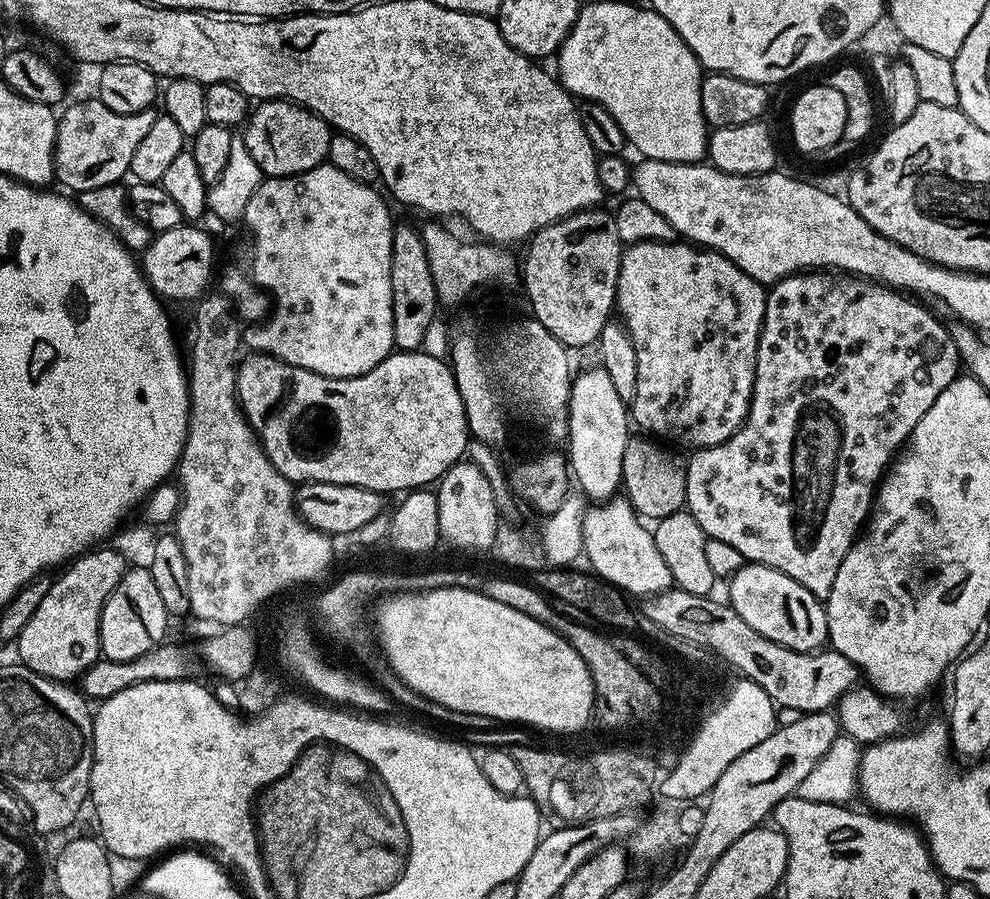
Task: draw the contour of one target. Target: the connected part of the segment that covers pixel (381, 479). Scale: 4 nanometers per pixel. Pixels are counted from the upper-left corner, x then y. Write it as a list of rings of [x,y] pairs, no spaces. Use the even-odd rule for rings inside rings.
[[[422,350],[414,352],[393,351],[374,370],[370,370],[361,376],[350,378],[330,378],[322,374],[314,374],[310,370],[302,370],[298,366],[290,366],[286,361],[277,356],[271,356],[265,352],[252,352],[241,359],[236,370],[236,395],[240,397],[240,408],[252,429],[257,434],[264,453],[270,458],[270,462],[281,472],[287,480],[293,482],[326,482],[327,484],[349,484],[350,486],[362,486],[366,490],[374,490],[381,494],[388,492],[407,493],[409,490],[424,490],[435,485],[440,477],[446,475],[449,470],[465,455],[470,441],[468,419],[462,402],[462,394],[456,385],[456,375],[444,360],[434,358]]]

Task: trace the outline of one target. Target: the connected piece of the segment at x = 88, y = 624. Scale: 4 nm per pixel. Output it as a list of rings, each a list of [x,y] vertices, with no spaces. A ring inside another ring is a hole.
[[[100,546],[77,556],[64,570],[60,577],[57,575],[53,579],[49,593],[39,603],[26,626],[22,627],[14,647],[20,651],[19,663],[42,674],[47,680],[76,682],[89,666],[101,659],[102,610],[114,586],[118,586],[124,577],[126,565],[122,555],[112,546]]]

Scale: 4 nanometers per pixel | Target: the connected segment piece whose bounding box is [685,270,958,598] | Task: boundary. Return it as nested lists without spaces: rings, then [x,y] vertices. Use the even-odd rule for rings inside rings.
[[[831,270],[798,272],[794,276],[787,276],[779,280],[776,284],[771,285],[771,287],[767,289],[764,301],[766,302],[766,310],[764,311],[764,321],[762,322],[762,330],[758,338],[758,358],[756,359],[758,394],[752,397],[750,410],[748,411],[748,417],[744,419],[744,425],[739,428],[730,439],[726,442],[722,442],[718,446],[710,446],[709,448],[693,451],[691,455],[689,455],[692,457],[689,458],[688,464],[686,463],[685,471],[686,508],[698,522],[698,526],[702,526],[705,536],[718,539],[720,542],[726,542],[729,546],[734,546],[734,548],[744,556],[745,561],[770,566],[774,570],[778,570],[782,574],[794,578],[794,582],[806,586],[806,590],[810,590],[810,594],[827,598],[830,594],[830,590],[834,586],[834,578],[838,578],[838,566],[842,566],[842,558],[846,558],[846,554],[852,549],[852,545],[856,542],[858,533],[865,527],[870,515],[870,509],[874,504],[877,487],[885,475],[886,469],[889,467],[894,454],[899,453],[902,445],[907,441],[908,435],[914,430],[914,426],[918,426],[922,414],[926,414],[926,410],[930,410],[930,406],[934,406],[935,400],[938,399],[938,394],[942,394],[942,390],[946,390],[946,386],[950,386],[950,382],[956,380],[958,375],[958,369],[956,369],[956,364],[958,368],[956,347],[952,341],[951,331],[949,331],[947,327],[943,328],[943,326],[923,308],[923,306],[925,307],[923,303],[917,302],[915,299],[909,298],[907,295],[901,294],[891,288],[885,288],[883,284],[878,284],[874,280],[865,280],[855,274],[841,274]]]

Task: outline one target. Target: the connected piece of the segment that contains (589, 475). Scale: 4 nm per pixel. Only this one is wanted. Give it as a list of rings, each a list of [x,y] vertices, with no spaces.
[[[603,366],[595,367],[585,372],[577,371],[572,378],[566,459],[575,483],[576,480],[580,483],[579,491],[589,501],[603,502],[613,499],[622,488],[622,458],[630,437],[630,408],[622,398],[618,398],[610,374],[606,374]]]

